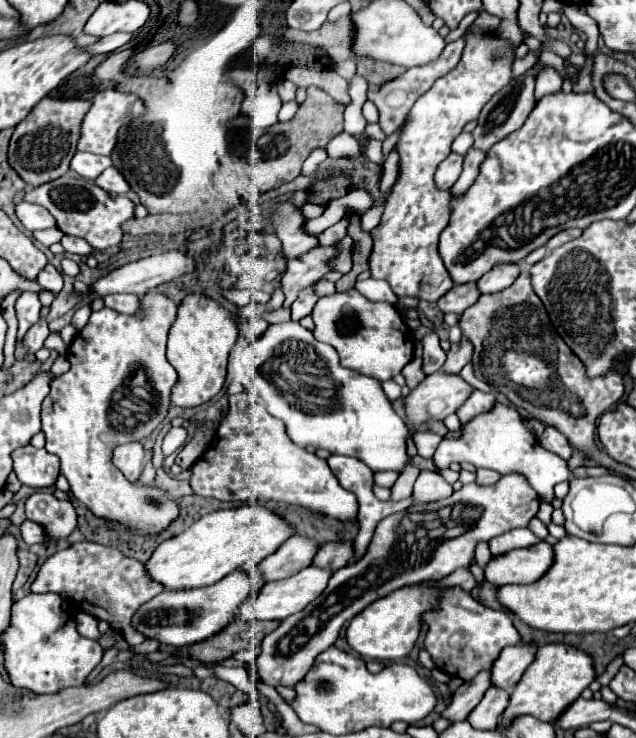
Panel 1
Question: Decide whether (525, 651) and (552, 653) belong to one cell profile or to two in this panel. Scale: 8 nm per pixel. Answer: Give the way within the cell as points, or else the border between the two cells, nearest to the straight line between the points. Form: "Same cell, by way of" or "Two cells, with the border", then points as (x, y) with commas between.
Two cells, with the border (511, 693), (516, 689), (528, 666), (536, 659), (539, 647)

